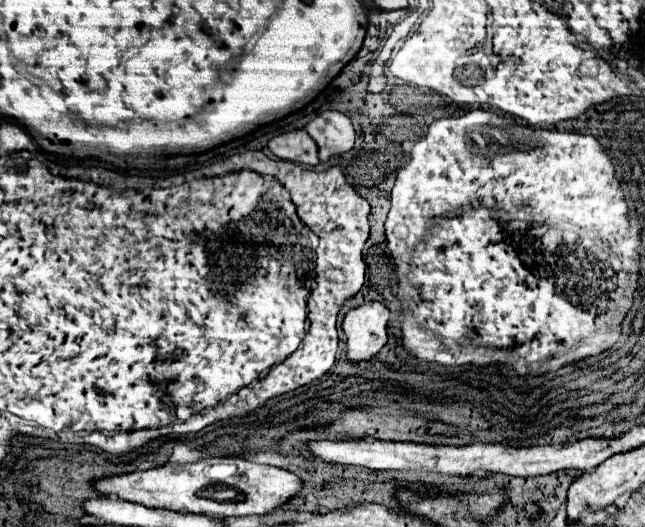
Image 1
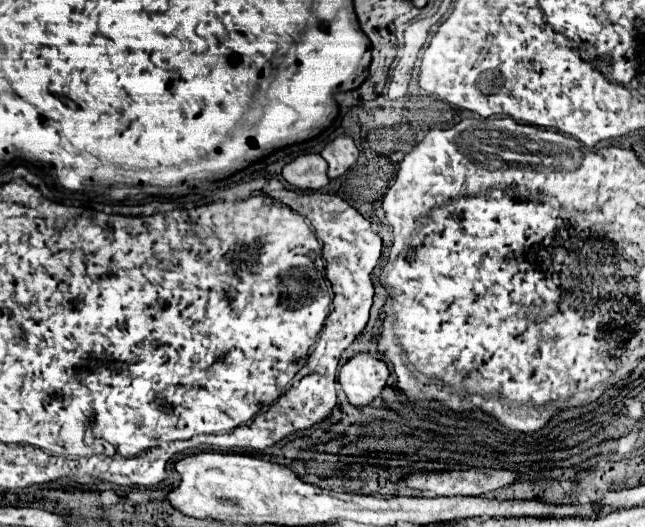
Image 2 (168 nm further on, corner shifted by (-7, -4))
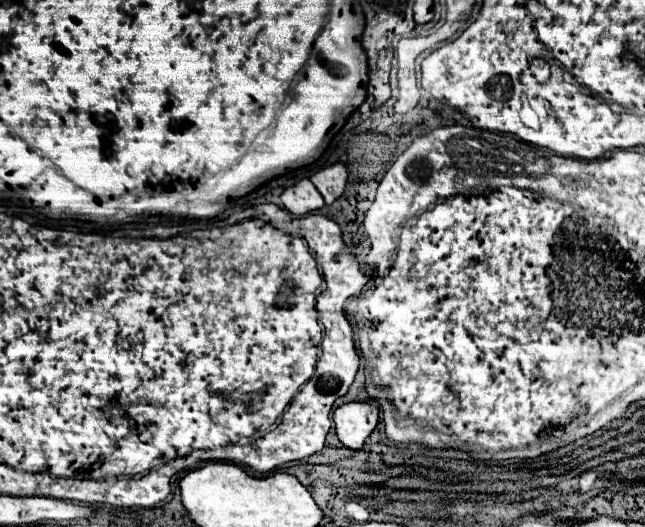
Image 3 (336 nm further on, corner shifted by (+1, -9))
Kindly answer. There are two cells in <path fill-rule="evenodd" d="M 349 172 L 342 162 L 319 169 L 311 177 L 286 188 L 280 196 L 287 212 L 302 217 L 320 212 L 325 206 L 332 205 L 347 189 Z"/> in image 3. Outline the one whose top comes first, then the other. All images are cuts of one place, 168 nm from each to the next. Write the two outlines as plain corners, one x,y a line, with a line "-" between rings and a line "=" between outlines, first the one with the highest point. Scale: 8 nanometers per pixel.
342,162
333,163
329,167
319,169
309,180
313,183
317,193
320,193
325,206
332,205
347,189
349,172
=
309,178
286,188
280,196
281,202
287,212
292,216
302,217
313,212
320,212
325,208
322,195
317,193

